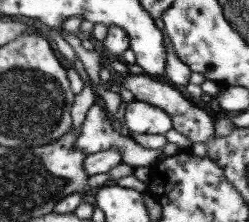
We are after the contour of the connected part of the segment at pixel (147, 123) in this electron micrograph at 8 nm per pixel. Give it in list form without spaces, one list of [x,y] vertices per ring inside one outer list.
[[[132,100],[124,107],[124,130],[130,134],[162,134],[172,128],[170,118],[159,108]]]

